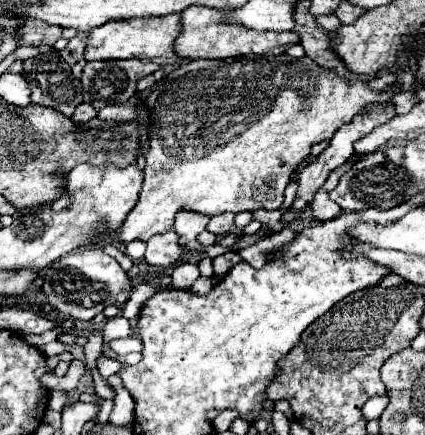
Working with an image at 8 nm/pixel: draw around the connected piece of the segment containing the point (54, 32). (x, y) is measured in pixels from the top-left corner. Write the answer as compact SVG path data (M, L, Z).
M26 21L18 33L22 35L22 39L18 37L20 45L54 45L62 37L62 27L46 25L42 21Z

